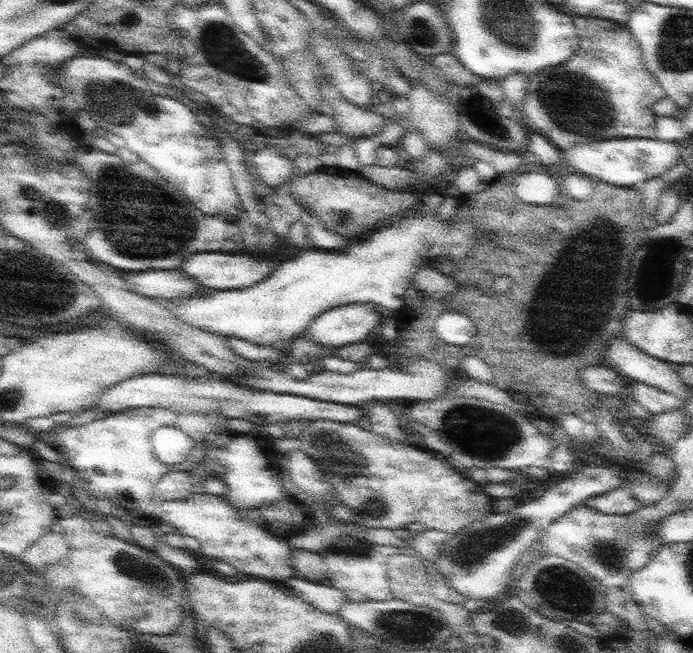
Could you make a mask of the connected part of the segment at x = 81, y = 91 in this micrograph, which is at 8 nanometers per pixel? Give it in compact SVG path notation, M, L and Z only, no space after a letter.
M76 56L63 62L63 65L51 74L51 81L71 90L73 106L80 106L80 110L86 110L98 126L122 136L126 140L128 150L136 152L142 161L156 168L158 174L166 182L176 186L200 212L208 216L229 214L238 217L244 213L231 168L223 158L221 139L210 130L210 126L206 126L206 122L200 124L196 114L184 102L153 94L143 77L136 76L124 60L112 61L101 56Z

